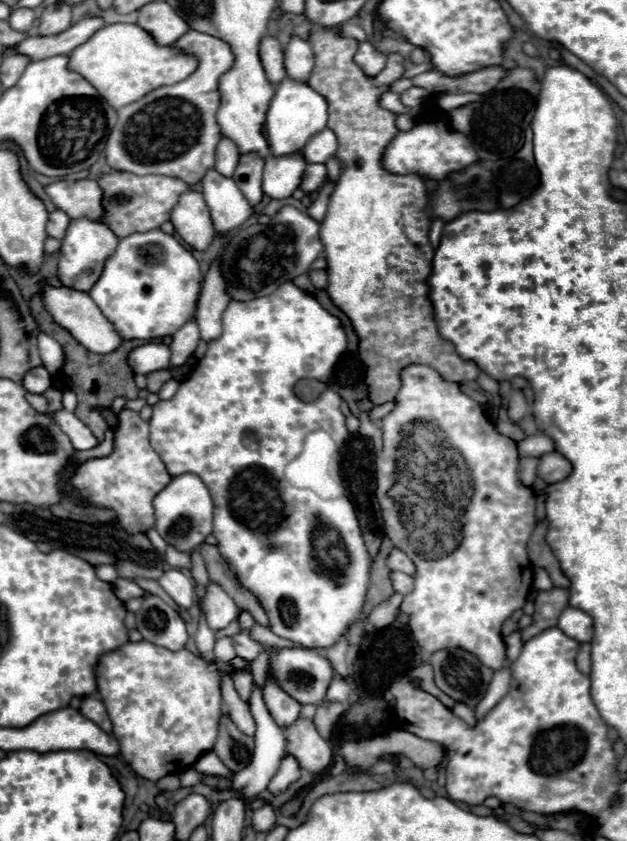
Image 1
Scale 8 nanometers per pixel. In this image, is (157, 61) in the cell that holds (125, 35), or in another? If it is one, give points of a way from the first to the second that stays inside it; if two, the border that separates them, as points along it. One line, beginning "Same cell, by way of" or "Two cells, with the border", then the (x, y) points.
Same cell, by way of (142, 48)

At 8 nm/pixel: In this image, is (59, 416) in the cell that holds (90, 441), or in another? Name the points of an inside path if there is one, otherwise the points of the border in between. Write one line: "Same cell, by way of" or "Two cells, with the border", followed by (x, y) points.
Same cell, by way of (85, 441)

